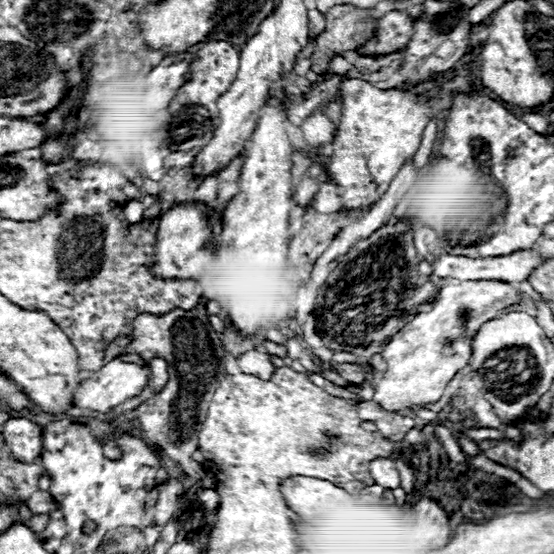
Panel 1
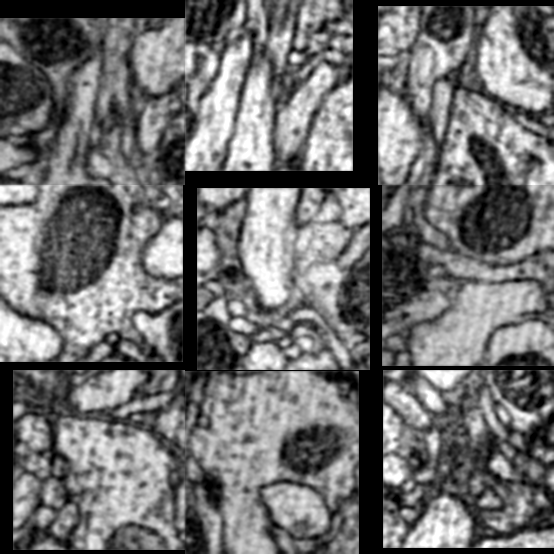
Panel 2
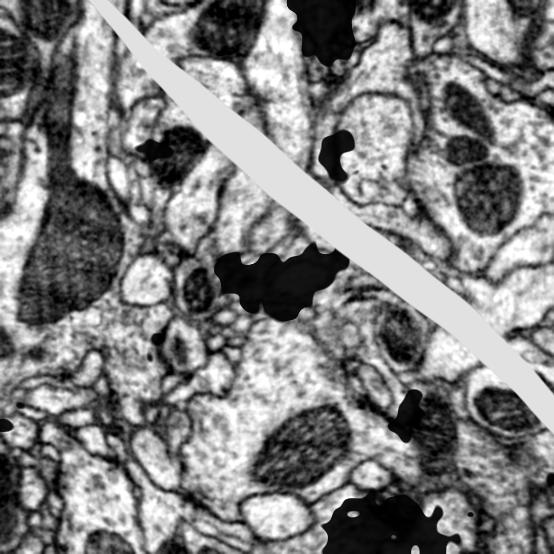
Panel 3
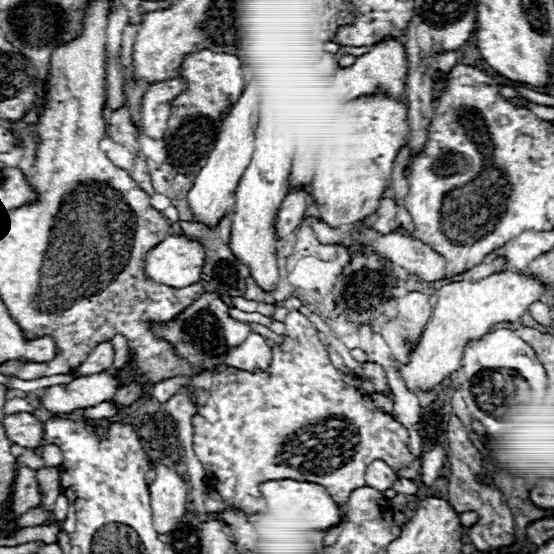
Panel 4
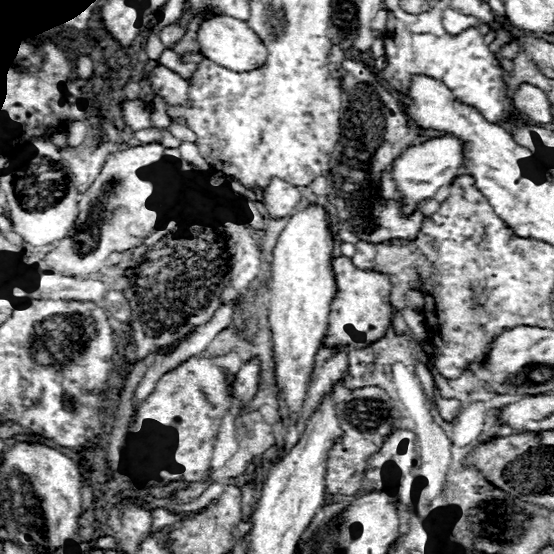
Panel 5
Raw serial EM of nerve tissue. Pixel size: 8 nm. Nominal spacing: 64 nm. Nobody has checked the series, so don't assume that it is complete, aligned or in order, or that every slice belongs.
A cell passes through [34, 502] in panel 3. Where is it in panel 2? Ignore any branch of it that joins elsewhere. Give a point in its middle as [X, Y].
[25, 498]

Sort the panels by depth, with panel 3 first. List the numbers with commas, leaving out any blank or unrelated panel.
3, 4, 2, 1, 5

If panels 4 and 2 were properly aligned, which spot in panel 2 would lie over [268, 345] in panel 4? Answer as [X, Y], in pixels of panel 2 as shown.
[276, 351]

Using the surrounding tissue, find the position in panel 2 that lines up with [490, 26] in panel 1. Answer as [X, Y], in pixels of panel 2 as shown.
[488, 34]

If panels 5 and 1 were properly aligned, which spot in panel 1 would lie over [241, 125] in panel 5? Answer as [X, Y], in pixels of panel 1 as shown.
[307, 432]

